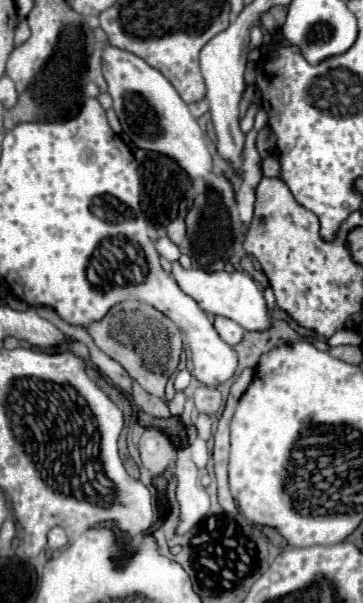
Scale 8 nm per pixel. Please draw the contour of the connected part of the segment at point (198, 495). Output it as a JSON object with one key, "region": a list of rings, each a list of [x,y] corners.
{"region":[[[188,447],[178,449],[174,475],[178,481],[176,497],[180,503],[180,523],[178,523],[176,535],[180,535],[180,533],[188,533],[188,529],[192,529],[192,525],[196,525],[196,521],[200,521],[200,517],[208,513],[210,497],[206,489],[200,485],[198,467],[190,459]]]}

